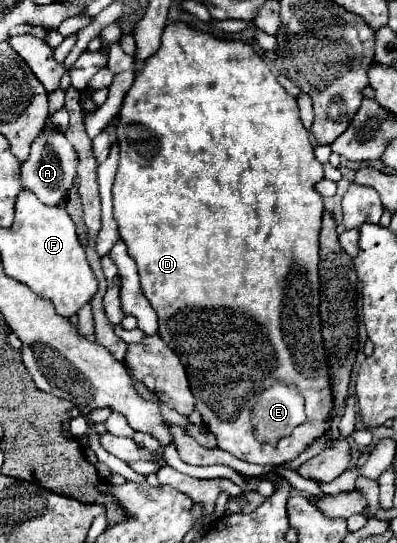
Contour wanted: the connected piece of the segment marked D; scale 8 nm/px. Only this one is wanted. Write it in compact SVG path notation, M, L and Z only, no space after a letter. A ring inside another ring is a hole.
M183 22L167 24L161 48L153 54L139 74L135 74L135 82L125 94L121 112L119 112L119 168L113 184L113 210L115 220L119 224L121 240L127 246L129 256L137 262L141 288L149 304L155 308L159 318L159 336L167 342L177 356L181 358L191 390L197 402L197 410L203 416L207 430L217 436L219 448L233 454L239 460L253 464L287 464L295 460L301 452L307 450L317 438L325 436L331 420L333 406L333 388L331 388L331 372L327 366L325 344L321 336L321 318L319 318L319 230L321 230L321 214L323 214L323 196L315 190L315 184L323 180L323 166L313 156L309 130L303 128L299 118L297 100L291 98L285 88L277 82L275 74L267 66L267 62L257 56L251 46L237 40L219 40L211 34L197 32ZM275 382L289 382L293 386L303 388L303 398L307 402L307 422L291 434L291 438L283 438L279 446L267 446L255 442L251 434L251 408L259 390L267 390Z

